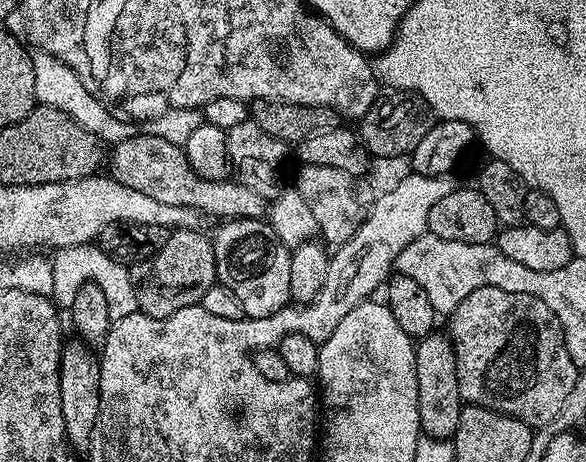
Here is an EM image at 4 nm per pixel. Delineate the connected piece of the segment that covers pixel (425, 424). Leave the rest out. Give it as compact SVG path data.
M444 333L425 335L415 344L418 377L418 417L421 432L429 439L451 440L458 429L462 400L458 393L456 351Z

